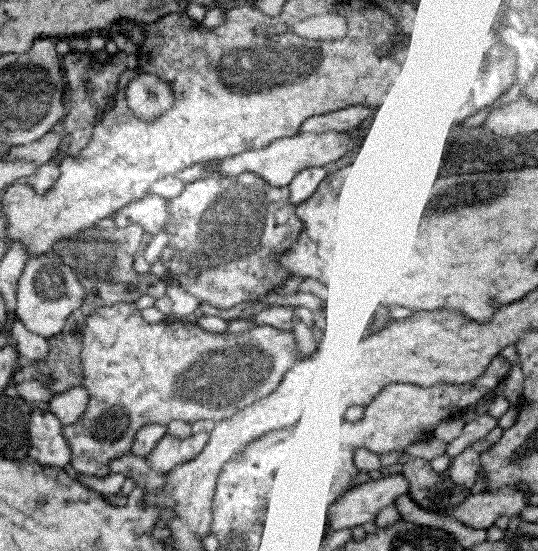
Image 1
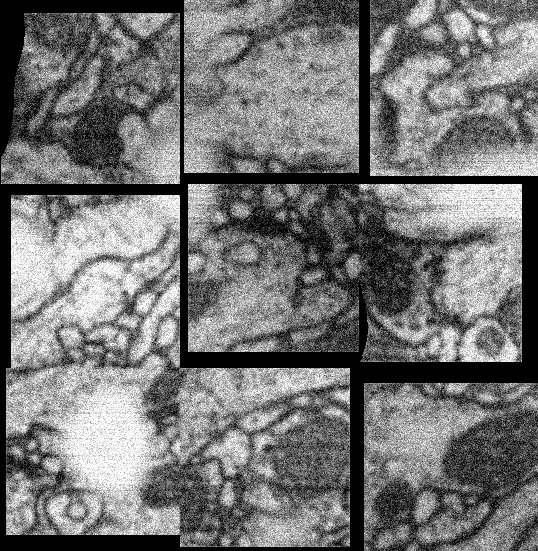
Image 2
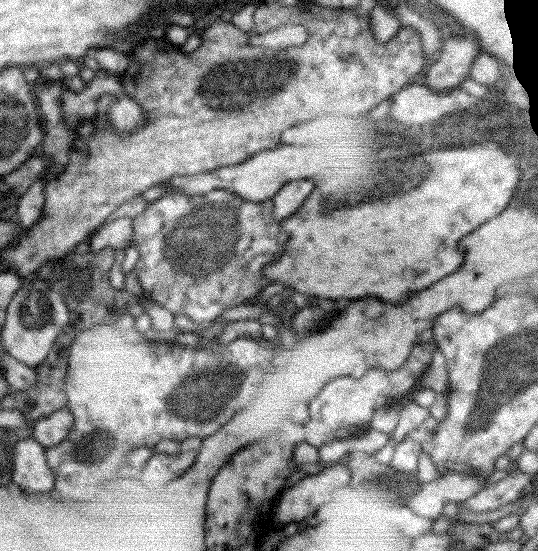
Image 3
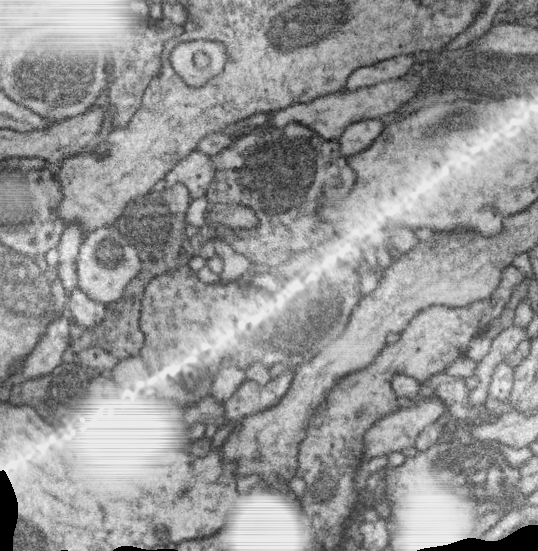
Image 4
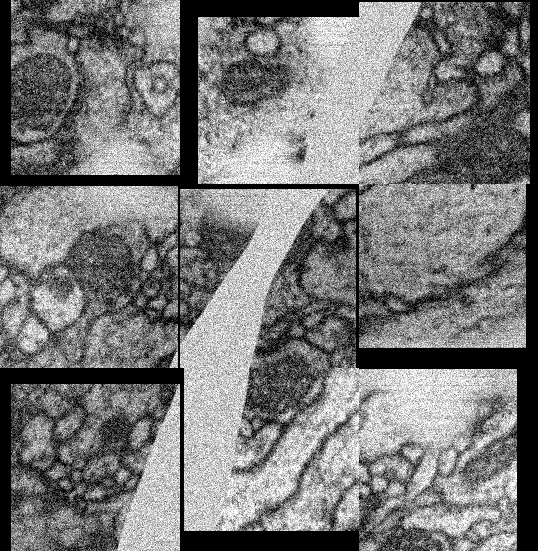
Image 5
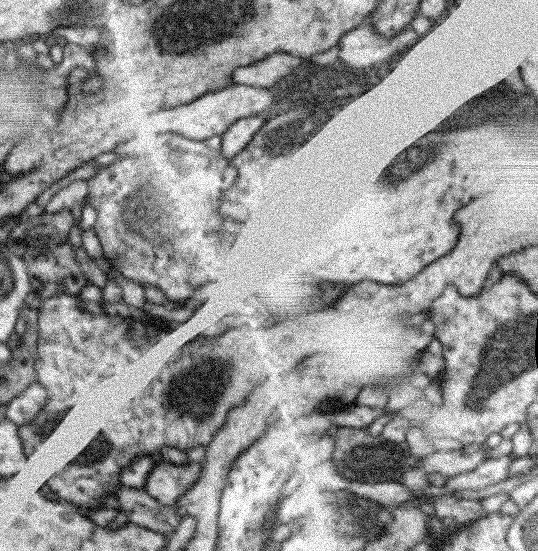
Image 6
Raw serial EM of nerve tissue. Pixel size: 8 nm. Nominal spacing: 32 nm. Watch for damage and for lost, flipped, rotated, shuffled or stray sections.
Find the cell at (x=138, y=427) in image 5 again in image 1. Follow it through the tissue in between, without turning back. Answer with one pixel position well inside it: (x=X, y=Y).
(x=148, y=435)

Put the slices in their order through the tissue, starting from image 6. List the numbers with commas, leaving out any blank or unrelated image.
6, 3, 1, 4, 2, 5

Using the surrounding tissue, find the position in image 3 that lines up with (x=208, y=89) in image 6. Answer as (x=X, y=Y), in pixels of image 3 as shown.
(x=260, y=150)

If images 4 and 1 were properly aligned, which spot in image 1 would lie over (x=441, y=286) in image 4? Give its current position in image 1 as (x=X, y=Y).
(x=414, y=366)

